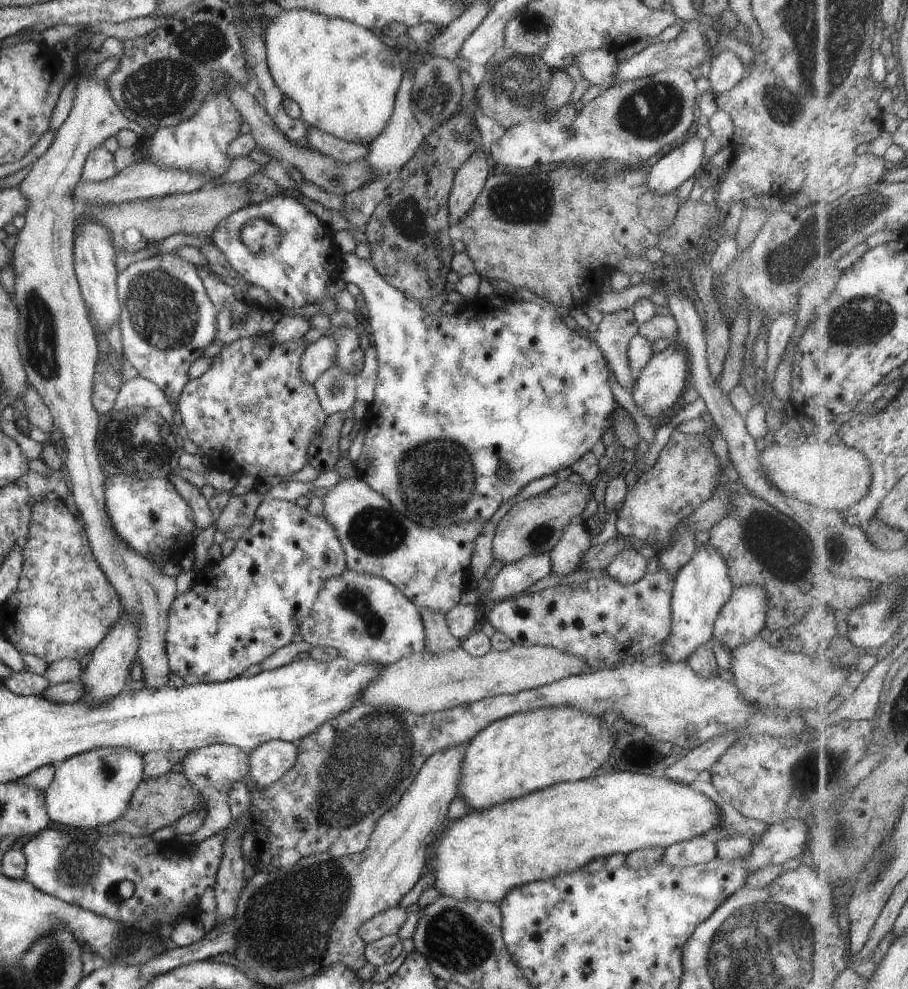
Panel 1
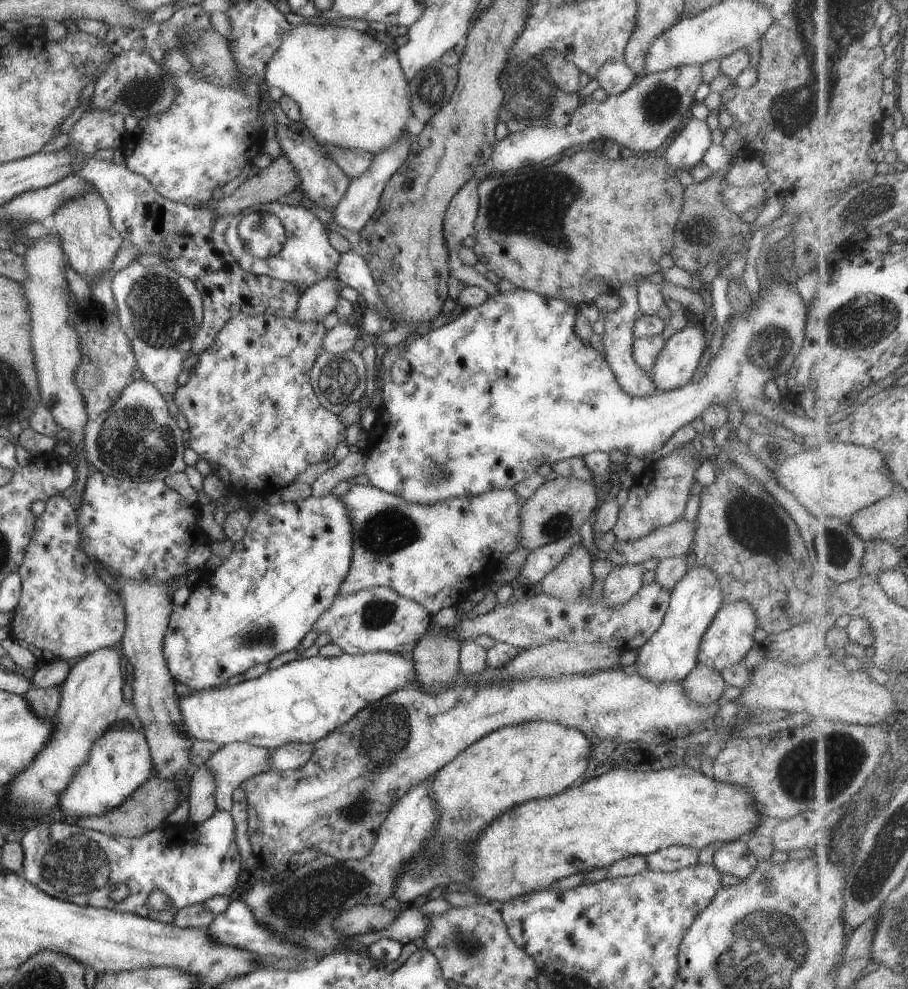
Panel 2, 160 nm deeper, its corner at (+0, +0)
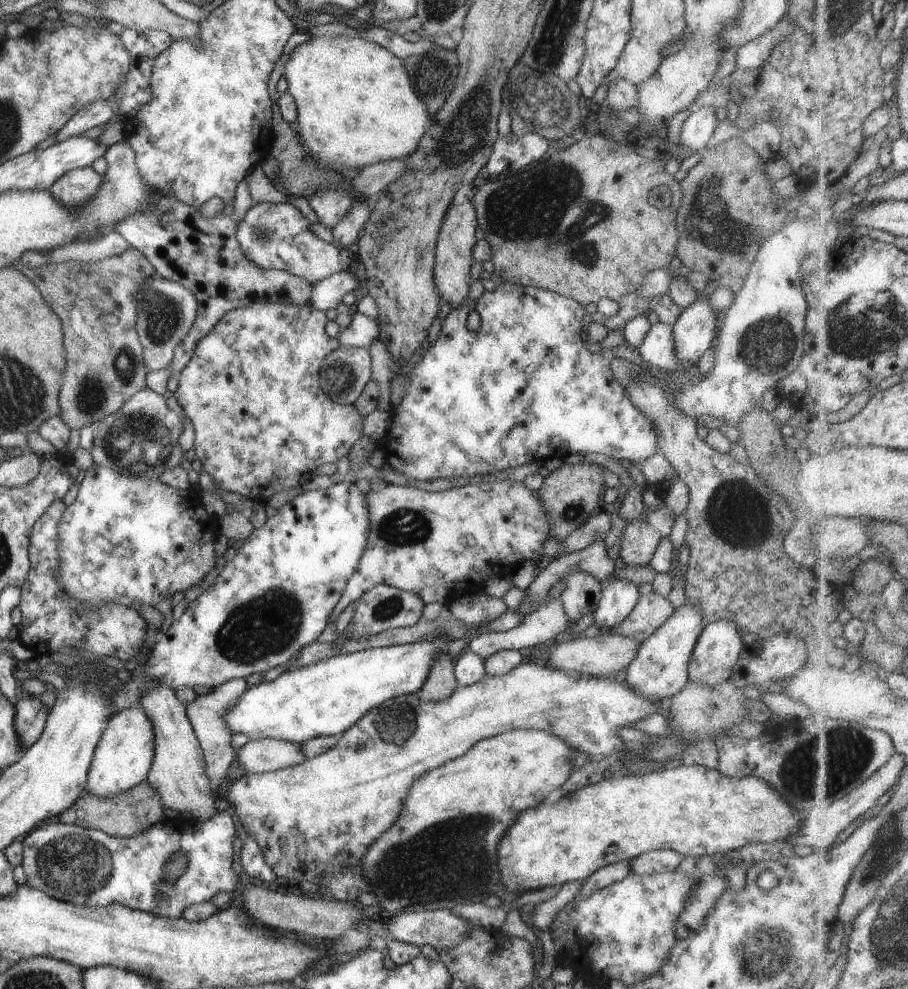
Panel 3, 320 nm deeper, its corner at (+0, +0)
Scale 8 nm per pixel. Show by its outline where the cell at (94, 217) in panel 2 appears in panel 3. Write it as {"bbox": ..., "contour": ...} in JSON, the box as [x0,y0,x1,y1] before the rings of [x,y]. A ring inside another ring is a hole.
{"bbox":[48,166,102,209],"contour":[[[90,166],[64,172],[48,190],[50,195],[67,209],[80,209],[98,189],[102,176]]]}

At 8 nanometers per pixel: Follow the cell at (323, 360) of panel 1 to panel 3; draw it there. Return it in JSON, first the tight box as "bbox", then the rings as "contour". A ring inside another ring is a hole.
{"bbox":[338,313,380,347],"contour":[[[353,313],[347,327],[340,328],[338,332],[339,347],[363,347],[368,346],[378,338],[380,326],[373,317],[364,314]]]}

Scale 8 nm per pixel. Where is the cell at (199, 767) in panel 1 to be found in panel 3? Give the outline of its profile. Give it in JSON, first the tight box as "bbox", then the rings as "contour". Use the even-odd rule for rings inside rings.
{"bbox":[235,739,305,773],"contour":[[[249,739],[235,750],[237,762],[245,773],[264,773],[284,769],[305,759],[300,744],[279,739]]]}

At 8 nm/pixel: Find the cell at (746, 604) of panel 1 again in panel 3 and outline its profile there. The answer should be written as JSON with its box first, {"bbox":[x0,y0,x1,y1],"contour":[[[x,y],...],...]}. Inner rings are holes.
{"bbox":[688,620,745,687],"contour":[[[718,620],[707,623],[699,633],[688,662],[688,682],[703,684],[712,687],[717,683],[727,681],[732,673],[739,653],[745,650],[740,640],[741,630],[733,623]]]}

